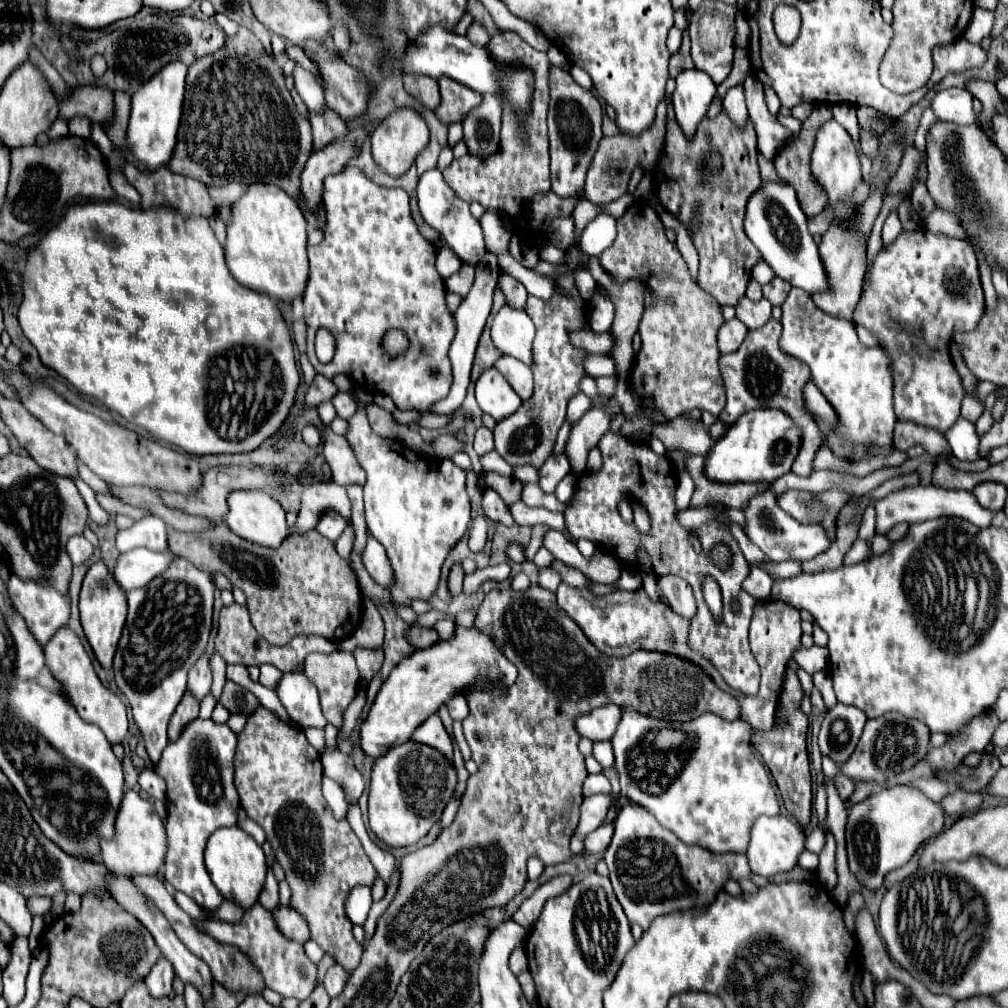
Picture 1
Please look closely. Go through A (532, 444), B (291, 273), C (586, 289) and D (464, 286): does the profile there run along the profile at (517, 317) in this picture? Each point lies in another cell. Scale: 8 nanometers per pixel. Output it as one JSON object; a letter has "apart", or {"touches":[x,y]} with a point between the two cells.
{"A":{"touches":[534,336]},"B":"apart","C":"apart","D":"apart"}

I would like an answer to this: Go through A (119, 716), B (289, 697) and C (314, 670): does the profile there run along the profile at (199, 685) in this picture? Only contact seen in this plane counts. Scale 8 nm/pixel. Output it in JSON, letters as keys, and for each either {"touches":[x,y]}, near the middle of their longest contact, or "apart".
{"A":"apart","B":"apart","C":"apart"}

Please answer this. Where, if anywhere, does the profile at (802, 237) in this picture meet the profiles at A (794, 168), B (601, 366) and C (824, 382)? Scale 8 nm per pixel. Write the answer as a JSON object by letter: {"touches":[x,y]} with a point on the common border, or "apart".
{"A":{"touches":[797,198]},"B":"apart","C":{"touches":[802,289]}}

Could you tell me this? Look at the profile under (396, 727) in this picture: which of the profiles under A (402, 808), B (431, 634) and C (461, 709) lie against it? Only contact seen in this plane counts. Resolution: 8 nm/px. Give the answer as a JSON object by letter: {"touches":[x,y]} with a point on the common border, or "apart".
{"A":{"touches":[392,747]},"B":{"touches":[428,646]},"C":{"touches":[453,695]}}

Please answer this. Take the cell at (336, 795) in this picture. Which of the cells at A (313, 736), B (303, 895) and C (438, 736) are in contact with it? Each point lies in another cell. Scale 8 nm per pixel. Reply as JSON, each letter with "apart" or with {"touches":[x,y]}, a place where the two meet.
{"A":"apart","B":{"touches":[328,802]},"C":"apart"}

